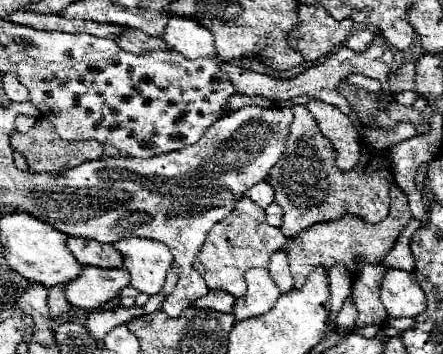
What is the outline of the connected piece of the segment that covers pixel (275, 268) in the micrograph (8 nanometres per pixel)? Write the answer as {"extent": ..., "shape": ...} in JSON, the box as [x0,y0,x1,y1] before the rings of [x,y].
{"extent":[268,249,294,293],"shape":[[[284,249],[276,251],[276,253],[270,257],[268,271],[270,271],[274,283],[280,287],[282,293],[288,293],[288,289],[294,287],[292,275],[290,275],[290,271],[288,271],[288,255],[286,255]]]}

